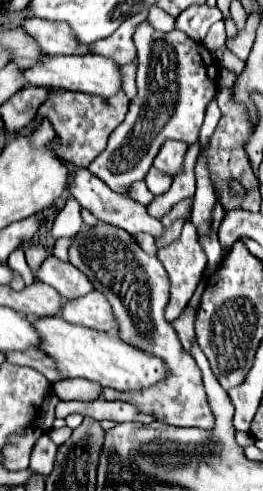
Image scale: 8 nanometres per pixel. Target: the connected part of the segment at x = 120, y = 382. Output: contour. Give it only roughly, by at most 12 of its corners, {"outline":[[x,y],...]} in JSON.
{"outline":[[40,318],[40,350],[64,378],[118,392],[168,378],[118,334]]}

